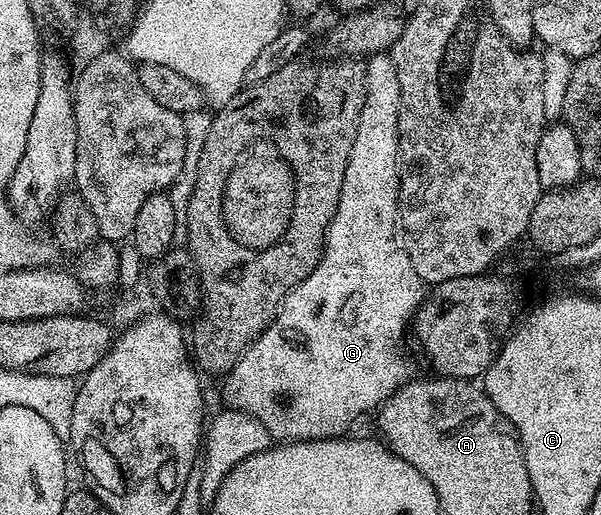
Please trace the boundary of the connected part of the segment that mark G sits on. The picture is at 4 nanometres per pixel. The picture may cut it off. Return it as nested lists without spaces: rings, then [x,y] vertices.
[[[389,54],[369,56],[365,60],[366,64],[366,96],[364,97],[364,109],[360,113],[360,121],[356,129],[356,141],[352,141],[352,153],[348,157],[348,169],[344,169],[344,185],[340,193],[338,208],[334,214],[334,220],[326,230],[326,246],[322,252],[322,259],[300,281],[295,287],[282,298],[282,303],[278,307],[278,312],[274,314],[272,320],[265,329],[261,331],[257,339],[247,347],[245,353],[241,355],[234,365],[234,370],[229,372],[226,383],[226,403],[227,408],[235,411],[242,411],[246,415],[258,419],[270,430],[271,436],[278,441],[297,441],[299,439],[329,439],[343,434],[342,431],[349,423],[357,421],[361,415],[377,412],[382,404],[409,383],[412,378],[410,363],[402,356],[401,335],[407,334],[412,320],[418,314],[418,308],[422,306],[422,300],[428,294],[427,284],[412,269],[412,261],[408,257],[406,248],[396,238],[396,220],[400,215],[400,204],[398,201],[398,114],[400,113],[400,77],[396,77],[396,65],[390,60]]]

